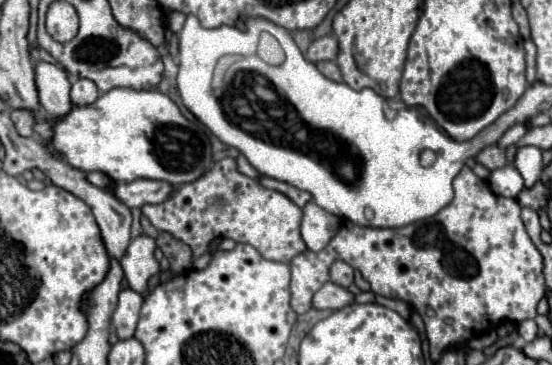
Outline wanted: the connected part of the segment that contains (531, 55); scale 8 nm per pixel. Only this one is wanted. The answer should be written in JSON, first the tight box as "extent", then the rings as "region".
{"extent":[524,39,536,83],"region":[[[532,39],[524,41],[524,49],[526,49],[526,79],[528,83],[536,81],[536,45],[532,43]]]}

